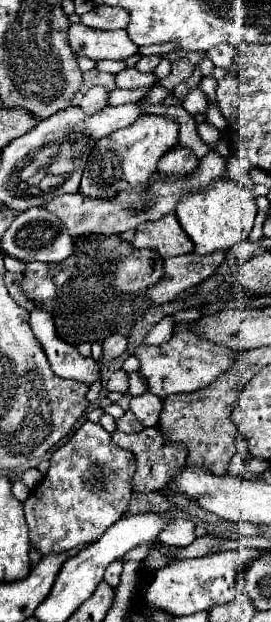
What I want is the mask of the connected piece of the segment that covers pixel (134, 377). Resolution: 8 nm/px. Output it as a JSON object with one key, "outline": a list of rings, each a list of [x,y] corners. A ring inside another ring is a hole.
{"outline":[[[127,372],[129,376],[129,394],[131,396],[139,396],[147,392],[147,384],[143,382],[143,376],[139,372]]]}

